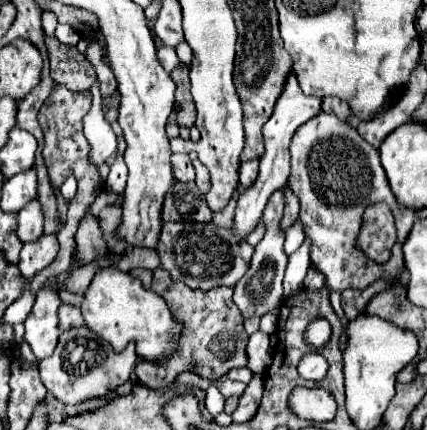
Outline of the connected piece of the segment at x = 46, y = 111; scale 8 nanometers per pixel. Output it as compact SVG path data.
M56 85L48 97L48 101L44 101L40 113L38 113L38 121L44 129L44 161L48 167L48 175L54 187L60 187L68 177L76 177L78 179L78 191L74 195L74 199L70 201L68 213L66 213L66 225L64 229L56 235L58 243L60 243L60 251L64 255L72 255L74 251L74 235L76 229L80 225L80 219L84 217L84 213L88 211L88 207L94 203L94 199L102 193L102 179L98 173L98 167L90 163L88 153L90 153L90 143L84 137L82 131L82 119L84 115L90 111L92 107L92 95L90 93L72 93L70 89L64 89L64 85Z

